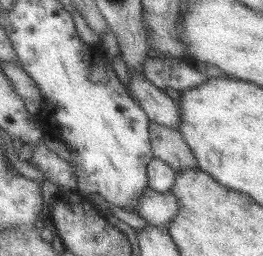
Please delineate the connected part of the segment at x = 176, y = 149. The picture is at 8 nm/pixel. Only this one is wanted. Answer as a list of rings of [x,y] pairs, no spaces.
[[[150,122],[149,138],[152,156],[168,164],[175,172],[198,168],[196,158],[177,129]]]

